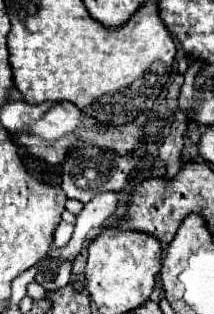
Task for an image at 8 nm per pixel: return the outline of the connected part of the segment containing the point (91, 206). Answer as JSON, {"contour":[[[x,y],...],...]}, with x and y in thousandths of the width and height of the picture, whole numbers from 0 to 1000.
{"contour":[[[514,611],[514,618],[449,618],[393,662],[383,675],[355,688],[355,713],[346,713],[346,752],[318,771],[308,790],[271,790],[252,803],[234,803],[234,815],[290,815],[318,828],[346,828],[364,815],[364,803],[383,796],[393,758],[430,726],[458,726],[486,713],[486,701],[533,675],[551,643],[551,618]]]}

